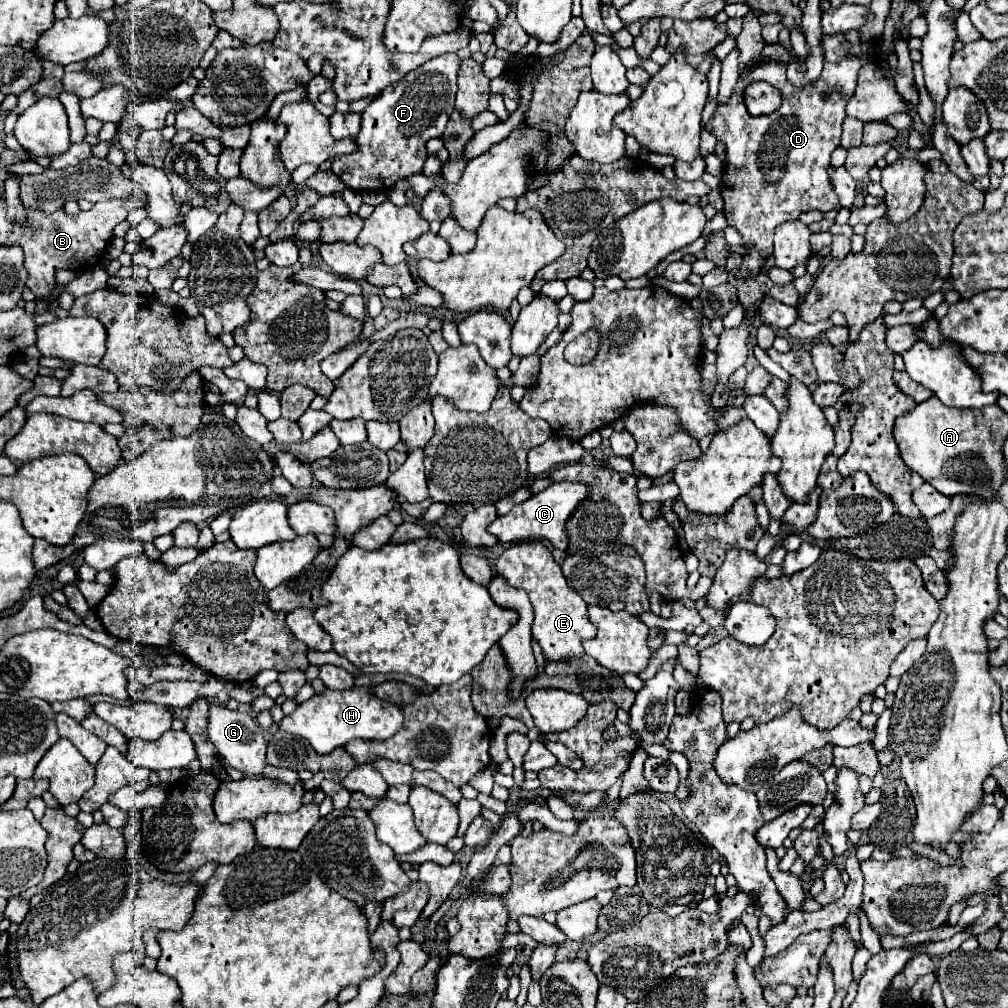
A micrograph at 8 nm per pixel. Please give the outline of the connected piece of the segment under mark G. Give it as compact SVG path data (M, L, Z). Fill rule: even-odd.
M209 704L209 716L207 716L207 734L209 740L215 744L221 756L225 756L227 764L247 772L249 778L253 776L263 776L261 770L267 764L265 760L265 740L263 740L263 730L257 724L257 720L245 712L239 710L229 710L223 704Z

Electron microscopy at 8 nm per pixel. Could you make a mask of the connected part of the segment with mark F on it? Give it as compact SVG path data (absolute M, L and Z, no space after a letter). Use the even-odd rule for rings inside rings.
M457 54L433 58L429 64L419 66L419 70L403 76L395 86L387 86L387 90L365 108L361 130L355 138L359 150L333 158L333 172L347 188L363 190L367 180L377 182L367 184L369 188L391 188L401 178L421 172L427 158L425 142L441 136L451 116L459 68L461 60Z

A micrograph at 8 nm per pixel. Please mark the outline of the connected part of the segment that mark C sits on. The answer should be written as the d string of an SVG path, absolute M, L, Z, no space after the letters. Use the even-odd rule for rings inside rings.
M555 482L545 490L533 494L527 502L515 506L509 514L497 516L497 520L491 522L487 530L505 544L523 542L523 540L549 540L555 548L567 550L569 548L567 518L571 518L575 506L579 506L579 502L587 500L589 496L591 496L591 486L583 482Z

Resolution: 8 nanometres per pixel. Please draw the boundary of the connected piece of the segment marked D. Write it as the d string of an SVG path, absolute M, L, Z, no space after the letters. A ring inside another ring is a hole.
M825 34L825 36L821 36L821 48L825 52L823 54L823 72L815 82L797 88L785 76L787 64L775 62L775 60L759 60L755 70L739 76L731 98L725 104L719 104L713 118L705 124L705 130L711 132L725 146L725 168L723 168L723 176L721 176L721 196L725 200L723 214L725 214L729 226L739 230L739 234L743 236L743 244L747 246L747 256L743 258L743 264L741 264L743 276L759 274L761 258L771 254L773 232L781 222L795 220L795 218L799 218L799 214L809 212L809 210L829 212L831 208L839 206L837 194L833 192L833 186L831 186L831 180L827 174L829 160L831 160L831 152L839 146L841 124L845 118L845 106L855 92L857 74L863 64L873 60L875 46L871 42L861 42L863 54L855 56L849 52L849 42L845 40L845 34ZM753 80L765 80L783 92L783 104L779 110L775 110L769 116L751 116L747 112L741 94L743 94L743 88L747 84L751 84Z

